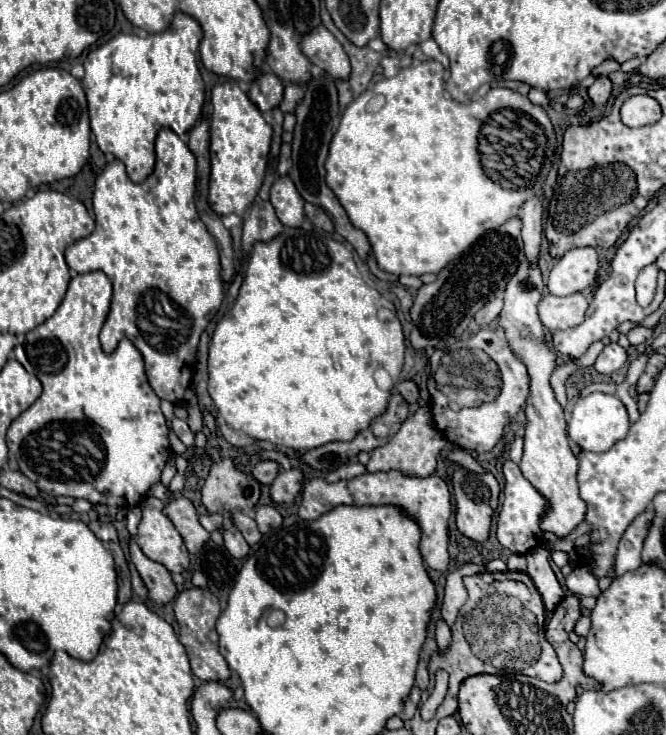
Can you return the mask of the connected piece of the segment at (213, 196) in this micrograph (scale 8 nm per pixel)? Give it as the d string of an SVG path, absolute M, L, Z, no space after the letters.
M229 80L217 84L211 90L211 186L209 186L209 204L219 214L239 214L243 216L249 204L255 200L261 182L265 178L269 144L271 144L271 126L265 122L257 106L249 96L239 88L237 82Z

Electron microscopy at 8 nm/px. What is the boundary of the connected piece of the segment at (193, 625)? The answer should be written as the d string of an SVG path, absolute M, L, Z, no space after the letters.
M189 588L183 590L177 598L175 598L175 618L179 622L179 642L183 644L189 662L191 662L191 670L197 678L201 680L215 680L215 682L225 682L231 676L231 668L227 666L225 658L219 654L219 646L217 646L217 618L221 614L221 606L219 606L219 598L213 596L209 590L203 588Z

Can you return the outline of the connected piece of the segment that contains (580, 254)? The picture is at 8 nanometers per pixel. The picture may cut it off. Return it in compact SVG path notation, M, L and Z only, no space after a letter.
M593 246L573 248L553 266L547 288L555 296L569 296L573 292L581 292L595 284L597 270L599 270L597 248Z

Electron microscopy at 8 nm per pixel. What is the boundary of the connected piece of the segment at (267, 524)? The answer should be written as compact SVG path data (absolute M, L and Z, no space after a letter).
M259 506L257 514L255 514L255 520L257 520L257 526L259 526L261 534L267 534L271 528L281 526L281 522L283 522L281 514L273 506Z

